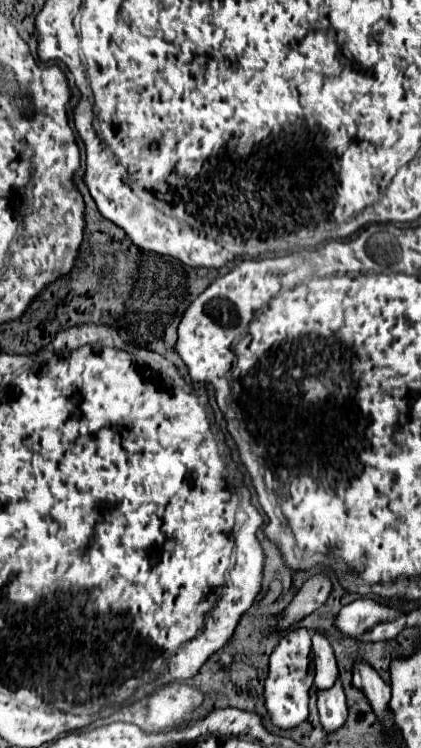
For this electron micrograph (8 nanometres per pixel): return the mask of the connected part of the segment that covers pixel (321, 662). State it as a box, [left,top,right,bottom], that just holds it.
[313,634,339,690]

